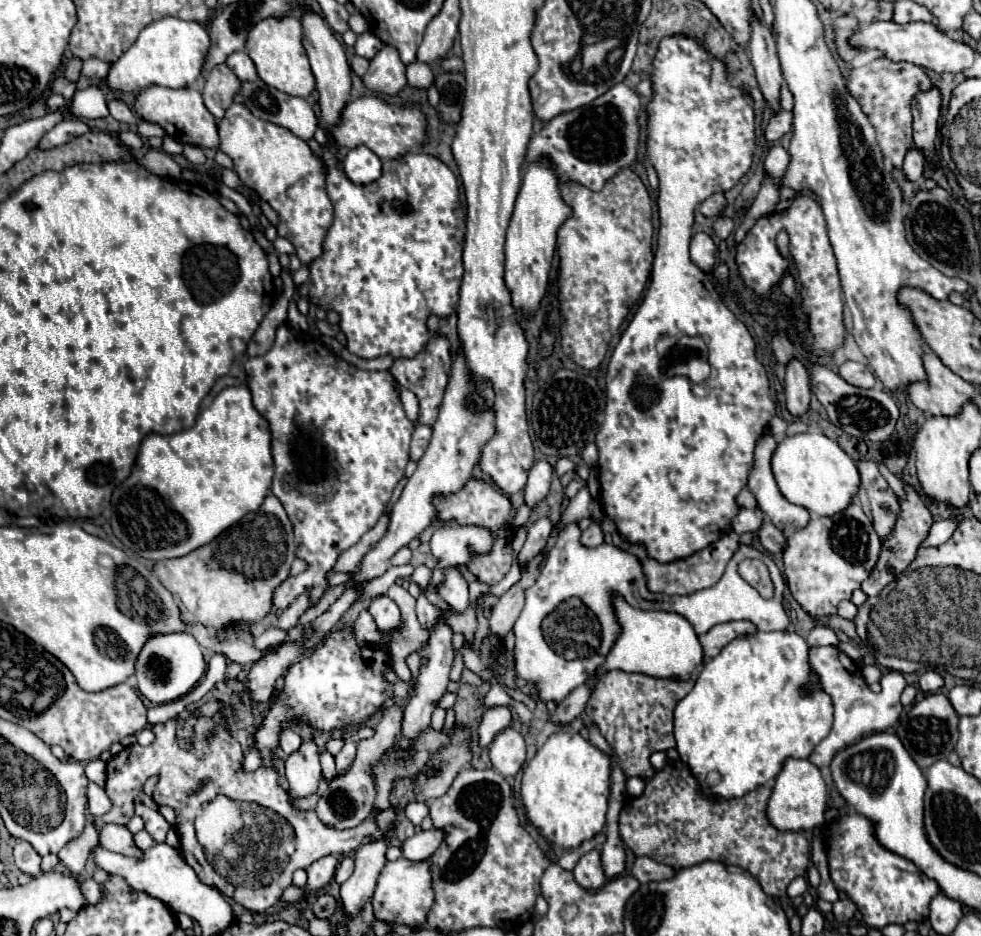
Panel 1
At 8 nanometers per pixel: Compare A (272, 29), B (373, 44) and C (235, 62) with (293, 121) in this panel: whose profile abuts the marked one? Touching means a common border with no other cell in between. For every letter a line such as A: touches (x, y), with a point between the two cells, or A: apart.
A: touches (280, 90)
B: apart
C: touches (249, 81)

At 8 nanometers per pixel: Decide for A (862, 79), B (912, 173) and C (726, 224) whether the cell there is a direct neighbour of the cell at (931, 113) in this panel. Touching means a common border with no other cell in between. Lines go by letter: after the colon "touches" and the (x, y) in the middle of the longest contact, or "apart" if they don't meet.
A: touches (911, 111)
B: touches (922, 152)
C: apart

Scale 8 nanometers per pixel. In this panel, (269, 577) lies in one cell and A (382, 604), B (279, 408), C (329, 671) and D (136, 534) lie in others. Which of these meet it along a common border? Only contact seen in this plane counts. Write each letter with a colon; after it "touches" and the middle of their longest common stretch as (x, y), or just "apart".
A: apart
B: touches (288, 519)
C: apart
D: touches (215, 537)

